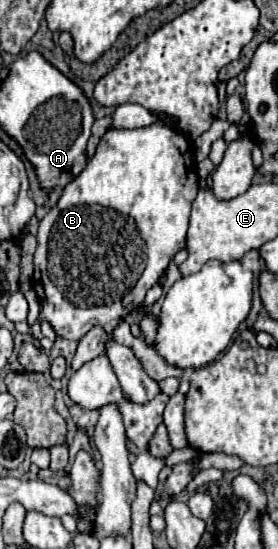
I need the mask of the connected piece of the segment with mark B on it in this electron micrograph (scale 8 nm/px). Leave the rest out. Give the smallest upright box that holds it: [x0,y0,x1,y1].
[35,121,199,341]

